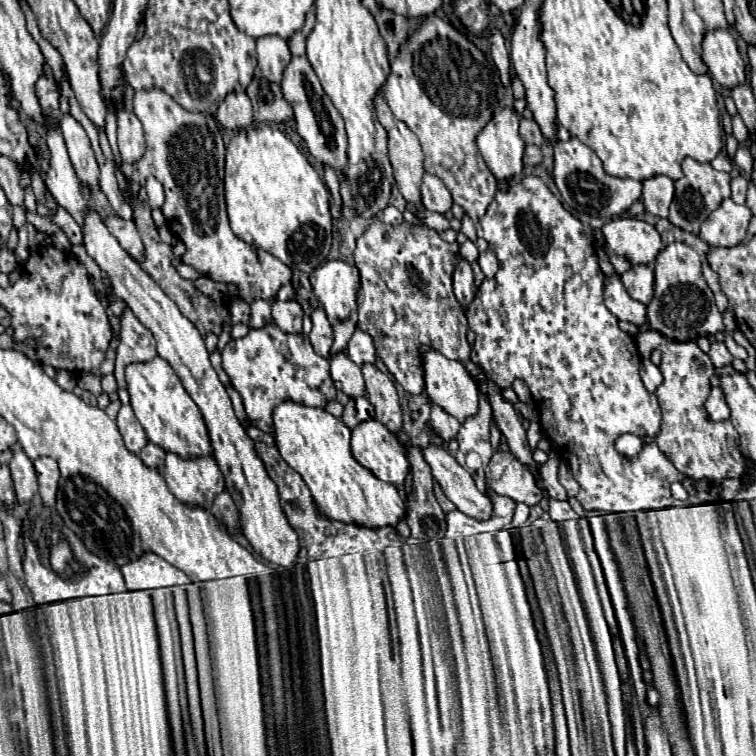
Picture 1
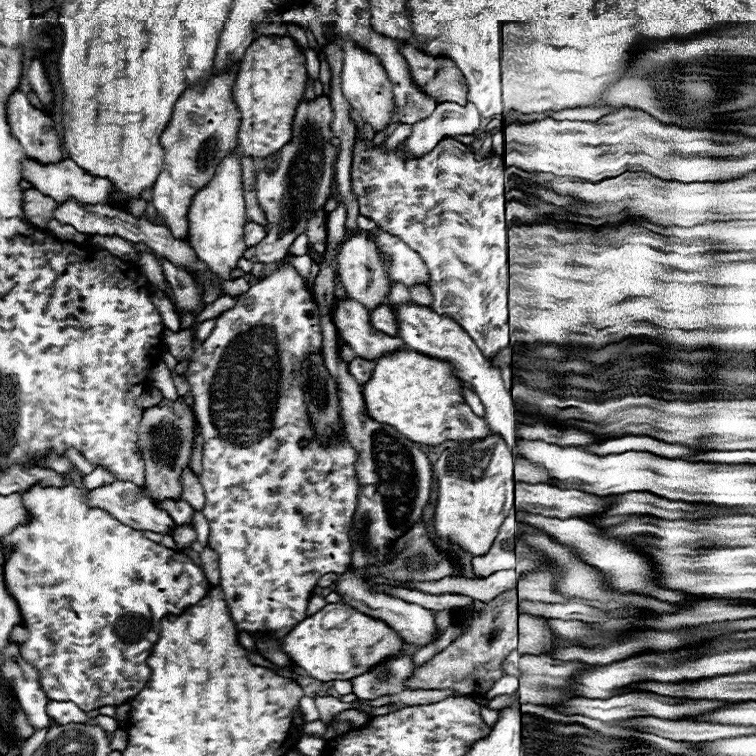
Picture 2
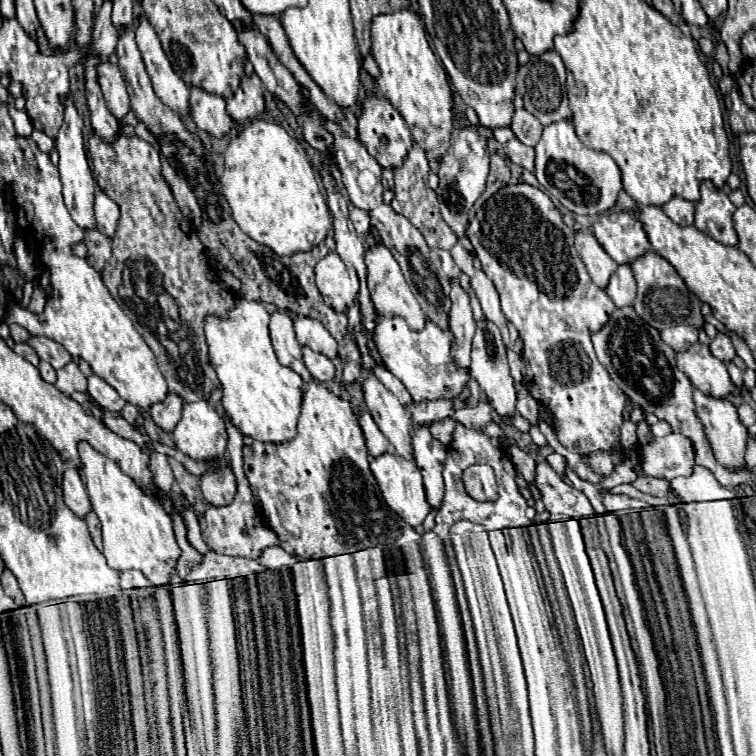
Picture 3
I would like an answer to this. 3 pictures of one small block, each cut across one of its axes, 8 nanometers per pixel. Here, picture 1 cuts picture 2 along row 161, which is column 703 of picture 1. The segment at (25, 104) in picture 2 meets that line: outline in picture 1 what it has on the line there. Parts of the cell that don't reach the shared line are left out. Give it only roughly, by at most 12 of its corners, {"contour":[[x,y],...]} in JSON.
{"contour":[[726,28],[702,38],[702,60],[724,88],[746,80],[744,60]]}

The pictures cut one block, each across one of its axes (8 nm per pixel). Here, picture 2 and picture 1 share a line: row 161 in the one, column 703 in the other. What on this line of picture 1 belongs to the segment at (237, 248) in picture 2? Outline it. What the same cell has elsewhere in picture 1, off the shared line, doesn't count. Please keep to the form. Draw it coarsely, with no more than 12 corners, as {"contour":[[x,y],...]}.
{"contour":[[728,198],[700,226],[710,246],[744,242],[752,212]]}

